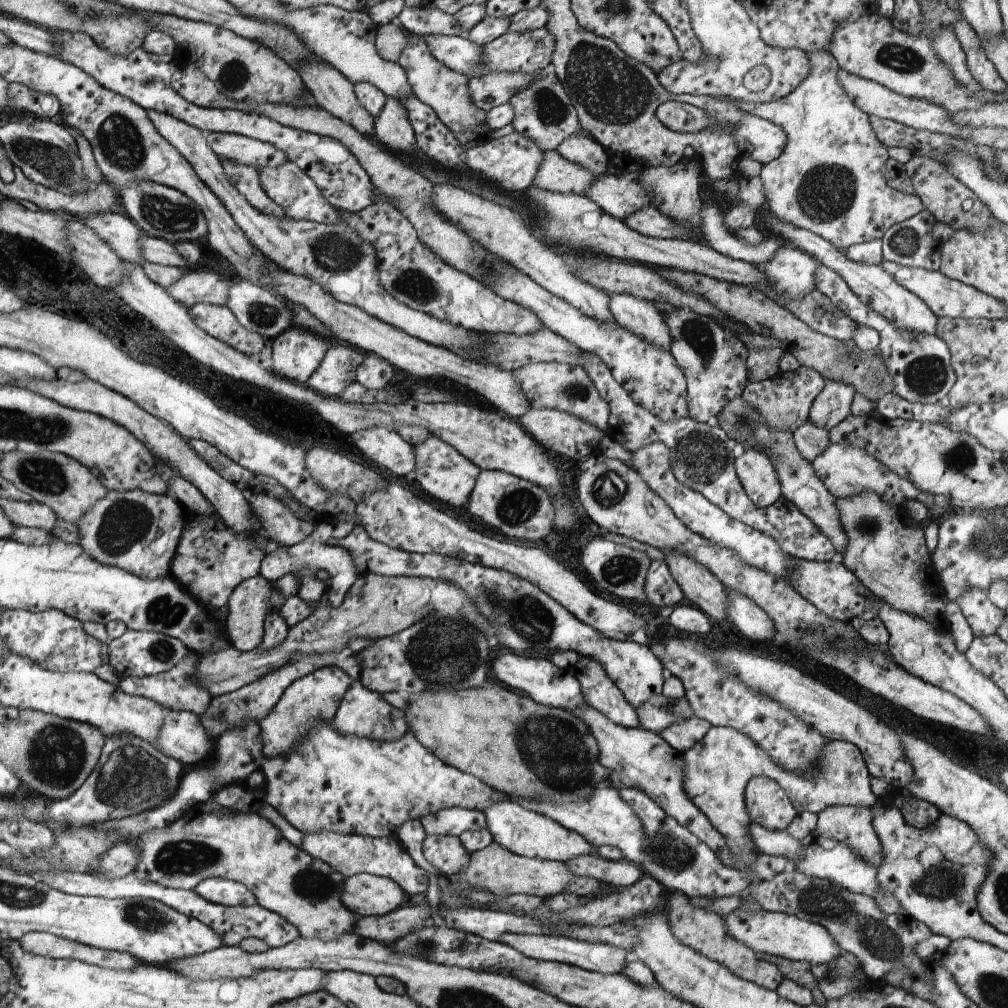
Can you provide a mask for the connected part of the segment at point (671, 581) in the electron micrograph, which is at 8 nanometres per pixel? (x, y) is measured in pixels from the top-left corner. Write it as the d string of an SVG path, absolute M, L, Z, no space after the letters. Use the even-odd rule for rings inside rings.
M663 560L651 562L646 582L647 600L658 608L680 604L684 593L682 586L675 579L670 566Z

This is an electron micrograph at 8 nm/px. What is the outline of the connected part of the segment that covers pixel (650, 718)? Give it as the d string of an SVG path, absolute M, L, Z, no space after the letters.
M664 694L653 695L646 703L635 708L639 726L650 732L660 733L671 724L693 716L690 703L684 698L668 698Z

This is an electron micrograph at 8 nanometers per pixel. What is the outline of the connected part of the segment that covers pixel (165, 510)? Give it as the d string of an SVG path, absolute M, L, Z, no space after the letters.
M140 489L108 491L78 525L78 544L100 561L136 576L158 580L171 575L179 540L186 530L187 515L175 497L156 495Z

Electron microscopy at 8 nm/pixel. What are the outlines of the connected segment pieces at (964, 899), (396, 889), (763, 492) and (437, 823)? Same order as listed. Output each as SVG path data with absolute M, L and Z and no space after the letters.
M884 799L878 800L871 807L871 819L884 852L884 860L880 868L877 868L876 876L882 892L896 896L904 914L926 924L934 935L946 936L951 941L973 938L996 946L996 928L990 926L977 909L978 892L988 876L992 854L980 844L980 839L972 828L957 818L941 813L934 823L924 829L917 829L904 820L902 812L895 805Z
M370 873L345 877L343 903L361 916L384 916L406 903L406 893L396 881Z
M749 448L736 463L747 495L760 507L771 507L783 498L783 486L771 458L756 448Z
M462 807L445 808L433 812L431 815L423 816L420 820L426 835L434 836L460 836L464 831L488 828L486 813Z

